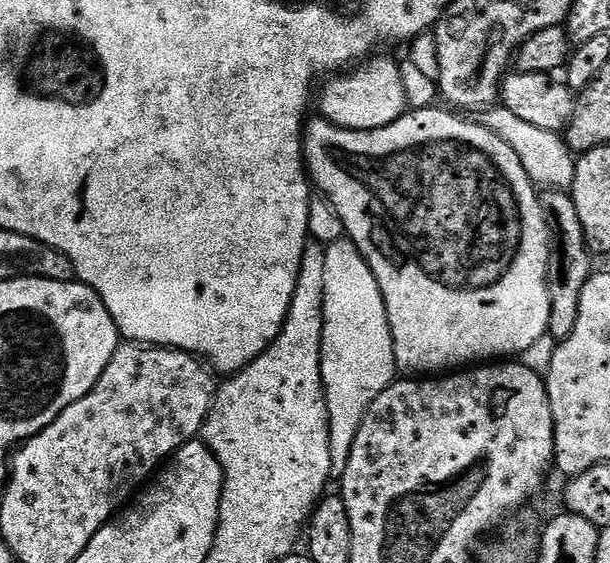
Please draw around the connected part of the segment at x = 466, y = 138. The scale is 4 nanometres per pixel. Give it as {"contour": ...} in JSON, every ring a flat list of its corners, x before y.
{"contour":[[438,108,423,110,412,109,410,112,401,115,393,124,389,124,385,128,377,128,376,130,346,130,340,126,334,126,332,122,327,121,327,119,322,116,315,116,315,119,312,117,303,127,303,160,310,181,313,183,314,189,329,203,330,208,335,210,336,215,340,218,341,224,346,230,346,237,361,252,361,256,369,264,369,268,373,272,373,276,381,288,381,296,385,300,387,319,389,320,389,328,393,336,395,365,407,376,439,376,444,372,455,372,460,368,471,368,476,364,490,363,492,360,507,360,512,356,523,356,519,354,525,353,526,350,533,349,542,338,545,338,547,334,547,325,549,324,549,288,547,287,547,276,549,273,549,263,553,258,553,246,552,243,551,246,547,243,547,234,549,238,547,215,543,213,541,198,537,193,535,183,531,181,531,177,525,172,521,160,517,160,517,152,513,152,513,148,509,148,509,144,505,144,505,140,501,140,501,136,489,132,489,128,485,128,478,121,470,122,470,120,467,119,470,117,460,116,458,113,452,112,447,108,443,108,445,110,437,109]]}

